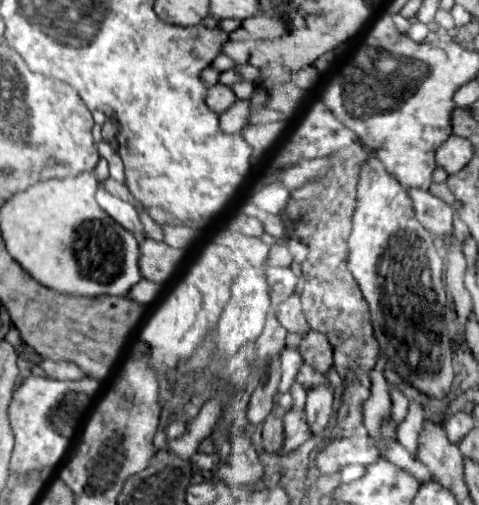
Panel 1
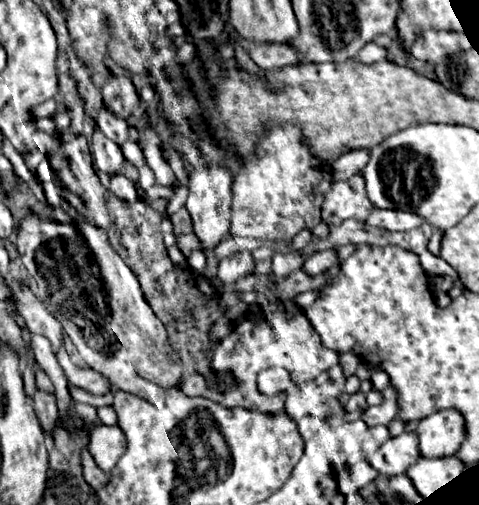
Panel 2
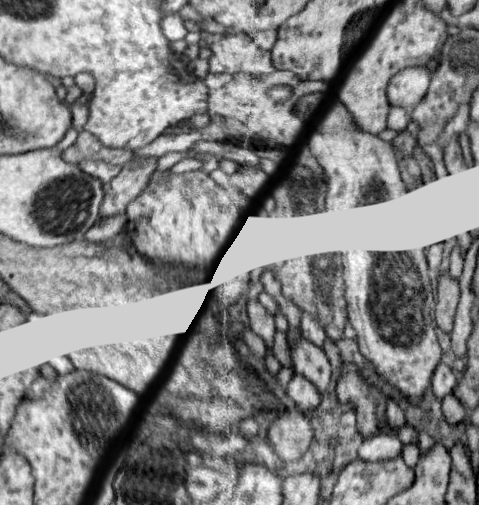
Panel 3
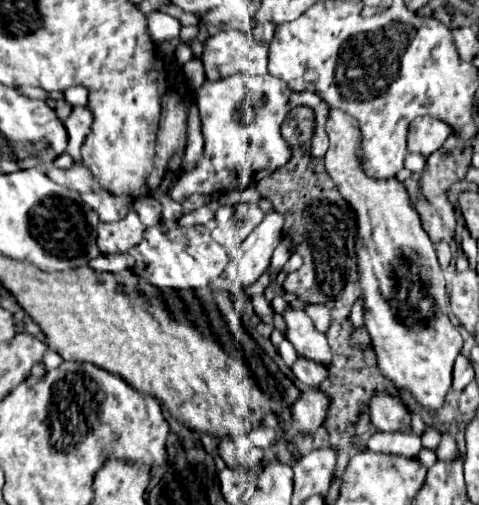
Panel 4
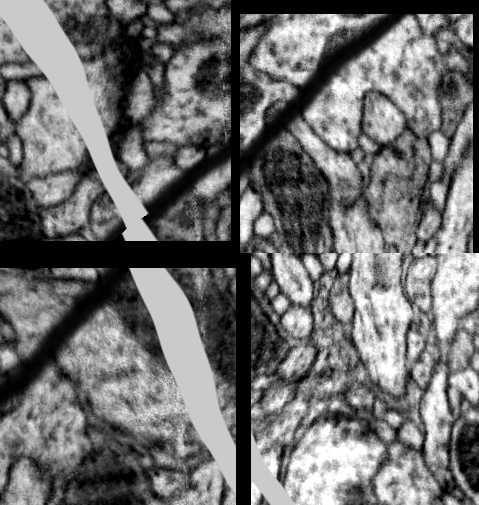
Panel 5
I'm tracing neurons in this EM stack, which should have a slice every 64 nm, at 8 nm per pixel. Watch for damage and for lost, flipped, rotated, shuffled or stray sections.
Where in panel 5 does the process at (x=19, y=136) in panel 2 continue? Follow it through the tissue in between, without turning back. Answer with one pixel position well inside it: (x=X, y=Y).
(x=324, y=488)

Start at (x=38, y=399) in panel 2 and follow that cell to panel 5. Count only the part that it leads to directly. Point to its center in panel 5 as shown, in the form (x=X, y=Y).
(x=431, y=219)

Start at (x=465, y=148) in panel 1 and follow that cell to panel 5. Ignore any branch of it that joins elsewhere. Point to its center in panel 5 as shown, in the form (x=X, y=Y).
(x=383, y=118)

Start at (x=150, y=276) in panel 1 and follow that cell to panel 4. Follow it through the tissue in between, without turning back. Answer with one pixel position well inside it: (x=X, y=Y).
(x=114, y=238)

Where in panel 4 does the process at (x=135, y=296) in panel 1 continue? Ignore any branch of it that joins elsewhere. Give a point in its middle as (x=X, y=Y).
(x=119, y=263)

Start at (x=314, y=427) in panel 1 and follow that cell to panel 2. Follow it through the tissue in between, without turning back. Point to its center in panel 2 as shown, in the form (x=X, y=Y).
(x=108, y=158)

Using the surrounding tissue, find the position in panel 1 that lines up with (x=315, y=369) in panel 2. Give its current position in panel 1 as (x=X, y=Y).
(x=267, y=126)

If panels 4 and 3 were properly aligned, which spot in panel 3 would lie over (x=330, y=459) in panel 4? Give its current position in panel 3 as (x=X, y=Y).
(x=323, y=476)

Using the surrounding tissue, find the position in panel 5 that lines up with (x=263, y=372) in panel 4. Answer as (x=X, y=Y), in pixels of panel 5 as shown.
(x=230, y=355)

